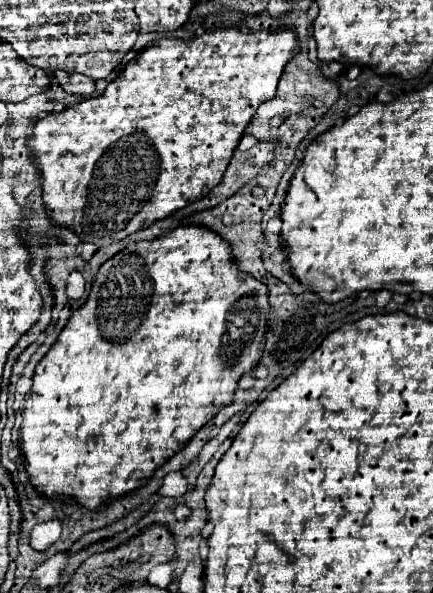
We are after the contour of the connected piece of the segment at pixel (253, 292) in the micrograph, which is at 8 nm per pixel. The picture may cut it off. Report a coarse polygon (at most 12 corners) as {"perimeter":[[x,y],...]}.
{"perimeter":[[180,226],[106,260],[40,360],[46,498],[144,486],[234,402],[268,288]]}

